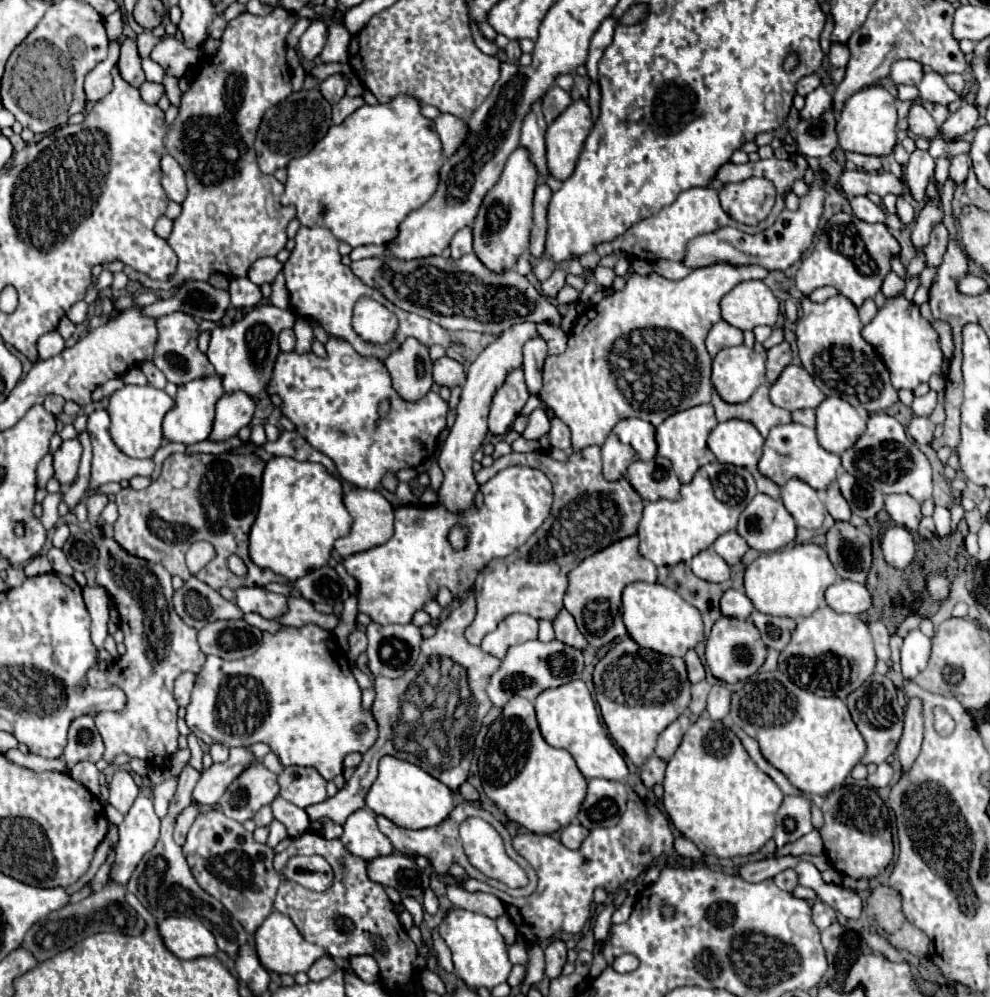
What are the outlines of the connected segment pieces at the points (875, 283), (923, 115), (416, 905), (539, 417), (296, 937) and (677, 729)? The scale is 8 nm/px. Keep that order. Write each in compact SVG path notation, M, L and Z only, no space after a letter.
M834 214L826 224L826 246L824 234L814 246L812 254L802 260L802 266L796 274L796 288L808 296L812 290L822 286L834 286L840 294L844 294L854 306L862 306L864 300L874 298L886 274L892 270L890 260L900 256L900 244L890 234L886 224L868 224L852 214Z
M912 106L910 114L908 114L908 124L910 124L910 132L916 136L926 138L928 142L932 142L938 136L938 126L934 122L934 118L922 108L922 106Z
M403 898L402 903L406 906L406 910L413 916L414 925L420 927L423 921L424 909L423 906L414 898Z
M538 408L538 410L534 410L534 412L530 414L528 426L526 426L526 430L524 430L522 436L524 436L526 440L538 440L540 436L544 436L544 434L548 432L548 426L550 426L550 420L546 418L544 410Z
M272 910L268 914L268 918L258 926L256 934L254 934L254 950L256 950L256 956L260 958L260 964L266 968L266 970L274 970L278 974L298 974L298 972L308 972L308 968L320 958L324 956L324 950L312 942L308 942L300 932L298 928L294 926L294 922L278 912L278 910Z
M684 714L678 720L674 720L660 736L658 736L658 744L654 754L658 758L664 758L668 762L668 758L672 758L672 754L676 754L676 746L680 746L680 738L684 738L684 730L688 730L690 726L690 718Z

